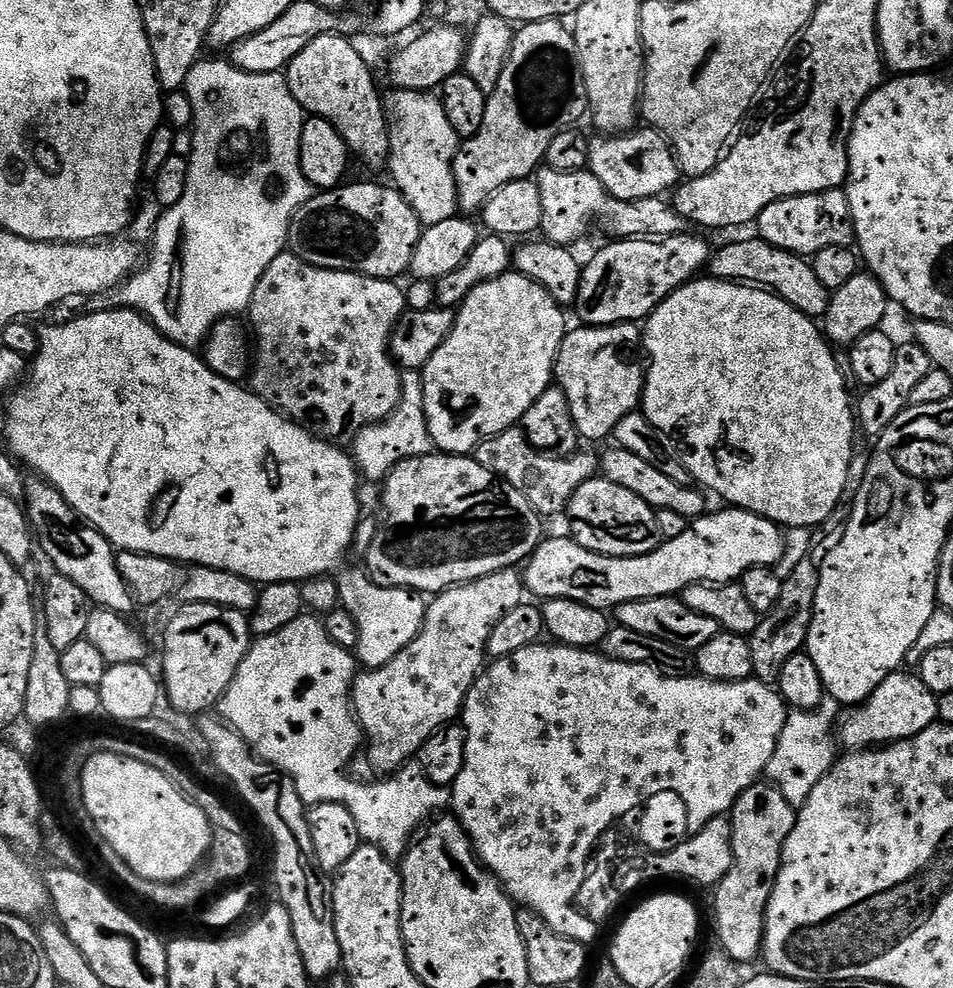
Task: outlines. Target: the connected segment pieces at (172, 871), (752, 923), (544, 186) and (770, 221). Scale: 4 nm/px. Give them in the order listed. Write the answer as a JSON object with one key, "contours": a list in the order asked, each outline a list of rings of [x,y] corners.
{"contours":[[[[109,752],[94,754],[84,761],[83,769],[79,773],[79,784],[81,786],[81,794],[84,796],[84,806],[89,811],[90,818],[93,819],[94,826],[99,832],[99,839],[109,844],[142,878],[146,878],[150,882],[162,882],[163,884],[172,884],[175,880],[185,880],[207,857],[214,839],[214,828],[208,825],[211,824],[210,818],[193,800],[183,796],[170,782],[170,778],[166,778],[158,770],[154,770],[154,766],[146,766],[142,762],[134,762],[134,758],[126,758],[125,756],[110,754]]],[[[757,782],[750,786],[750,790],[746,790],[738,798],[738,802],[730,813],[730,819],[732,822],[732,865],[730,870],[726,874],[726,878],[722,878],[719,884],[715,885],[714,892],[716,892],[716,936],[720,939],[719,947],[725,954],[730,958],[734,958],[736,963],[741,966],[747,966],[752,959],[759,957],[761,955],[762,949],[764,947],[764,919],[768,913],[768,903],[770,902],[770,894],[774,890],[776,885],[776,879],[780,873],[780,863],[782,862],[782,850],[786,846],[786,838],[790,838],[790,830],[794,830],[796,825],[796,818],[798,812],[790,806],[790,802],[786,802],[786,798],[782,798],[780,791],[775,788],[773,784],[767,782]]],[[[544,166],[535,173],[534,179],[542,194],[542,236],[552,244],[575,245],[575,240],[582,239],[595,220],[605,220],[616,238],[663,238],[679,236],[685,231],[686,221],[667,199],[655,196],[645,200],[615,200],[587,170],[563,172]]],[[[839,188],[770,202],[770,206],[766,206],[766,210],[762,210],[754,222],[754,228],[760,231],[757,232],[759,239],[770,246],[778,246],[778,250],[793,252],[805,258],[816,256],[818,250],[826,250],[826,246],[849,246],[856,239],[848,193]]]]}

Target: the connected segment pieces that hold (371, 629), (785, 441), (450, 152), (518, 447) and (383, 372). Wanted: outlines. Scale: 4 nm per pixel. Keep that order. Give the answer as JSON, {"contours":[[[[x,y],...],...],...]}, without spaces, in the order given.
{"contours":[[[[348,572],[339,577],[339,603],[353,616],[365,641],[384,640],[383,662],[394,662],[394,658],[398,658],[398,654],[406,650],[406,646],[410,646],[420,633],[428,604],[425,597],[413,589],[379,588],[371,576],[360,572]]],[[[693,278],[689,280],[688,283],[683,284],[678,290],[674,290],[670,293],[668,297],[652,311],[652,315],[648,317],[646,323],[643,325],[642,348],[646,353],[647,359],[650,361],[646,368],[646,379],[644,382],[644,399],[642,401],[643,414],[647,420],[656,427],[657,433],[659,433],[665,441],[668,439],[669,442],[672,443],[672,448],[670,448],[671,455],[680,460],[682,466],[686,466],[686,470],[691,474],[693,481],[695,481],[701,489],[707,490],[709,493],[711,493],[710,491],[717,492],[717,494],[724,499],[723,503],[725,505],[733,508],[745,508],[747,512],[753,512],[762,518],[772,520],[785,529],[808,528],[816,530],[819,524],[826,523],[827,520],[835,514],[836,507],[839,506],[840,499],[843,498],[844,491],[848,488],[848,475],[852,472],[852,443],[855,442],[856,436],[858,437],[858,420],[854,415],[854,400],[848,397],[849,385],[845,381],[841,365],[836,365],[836,356],[831,352],[833,349],[830,347],[829,341],[826,339],[823,331],[818,327],[817,321],[811,316],[802,315],[797,308],[787,304],[787,302],[785,302],[781,296],[776,295],[775,292],[769,292],[766,288],[738,284],[731,280],[718,280],[715,278],[704,279],[705,278]]],[[[389,91],[386,96],[388,114],[388,133],[390,134],[390,154],[387,171],[392,172],[391,183],[410,202],[421,225],[438,226],[438,222],[446,222],[446,218],[454,218],[460,211],[460,195],[452,171],[456,155],[461,146],[460,135],[450,126],[450,118],[446,118],[446,110],[442,106],[439,95],[427,92]]],[[[523,427],[507,428],[502,434],[494,434],[486,438],[476,447],[474,459],[486,470],[500,477],[514,490],[518,490],[534,506],[541,517],[556,516],[565,511],[578,486],[582,482],[593,479],[598,472],[598,460],[594,455],[578,450],[572,456],[547,456],[539,452],[526,438]]],[[[290,250],[281,252],[278,258],[274,258],[274,262],[270,262],[266,274],[262,274],[246,313],[247,319],[252,319],[251,331],[254,333],[254,367],[250,372],[251,391],[261,396],[267,404],[271,404],[277,412],[283,412],[285,417],[297,422],[307,422],[323,439],[333,442],[345,442],[344,440],[352,442],[364,427],[386,419],[400,402],[402,372],[396,361],[392,359],[392,333],[396,331],[396,323],[406,311],[406,292],[398,285],[399,283],[390,280],[379,280],[357,272],[326,270],[298,258]]]]}

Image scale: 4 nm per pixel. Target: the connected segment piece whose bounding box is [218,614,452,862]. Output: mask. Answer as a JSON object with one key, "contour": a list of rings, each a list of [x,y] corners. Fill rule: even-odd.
{"contour":[[[312,614],[299,616],[290,622],[290,626],[282,626],[278,634],[257,639],[249,647],[226,694],[220,699],[219,715],[225,724],[245,740],[260,760],[280,769],[295,782],[304,805],[322,802],[344,804],[346,810],[354,814],[354,822],[358,822],[361,841],[382,850],[389,860],[399,861],[421,831],[422,825],[451,805],[452,793],[448,788],[439,788],[430,782],[416,762],[405,764],[399,772],[393,772],[387,778],[377,779],[380,780],[377,784],[359,784],[348,777],[348,763],[355,758],[356,751],[362,748],[362,733],[351,701],[358,667],[353,653],[332,640],[325,625],[315,619],[317,617]],[[248,662],[252,663],[256,672],[248,672]]]}

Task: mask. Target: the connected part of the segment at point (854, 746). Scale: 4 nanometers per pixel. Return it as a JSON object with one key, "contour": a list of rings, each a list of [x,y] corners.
{"contour":[[[904,670],[889,672],[878,690],[849,712],[852,713],[849,716],[847,713],[838,724],[839,743],[848,750],[867,750],[873,746],[894,744],[897,740],[908,740],[937,723],[935,694],[924,685],[919,675],[907,676]]]}

